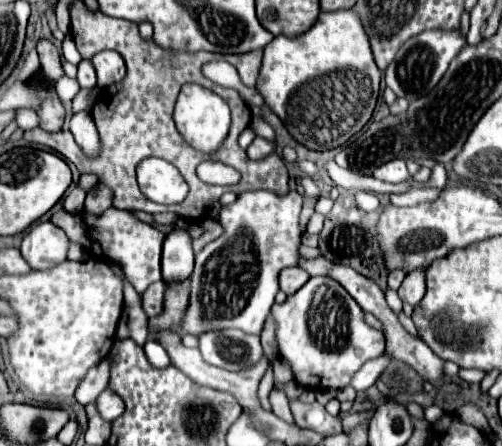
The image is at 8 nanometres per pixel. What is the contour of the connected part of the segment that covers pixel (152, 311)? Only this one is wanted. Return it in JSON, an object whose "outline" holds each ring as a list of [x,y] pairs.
{"outline":[[[160,280],[156,284],[152,284],[144,294],[142,294],[142,308],[148,314],[148,318],[160,316],[164,312],[164,292],[166,292],[166,284]]]}

